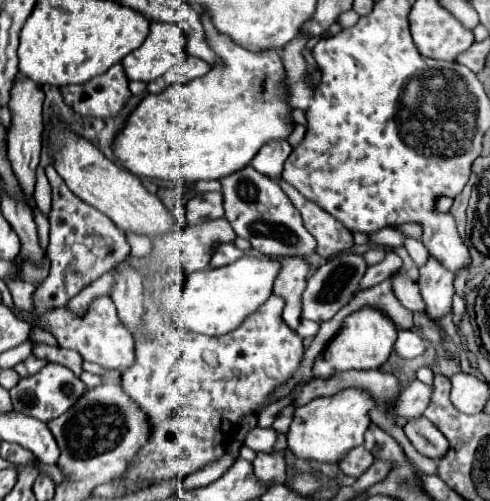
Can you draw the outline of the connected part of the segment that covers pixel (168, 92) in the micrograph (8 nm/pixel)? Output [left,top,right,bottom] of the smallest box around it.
[112,16,294,182]

